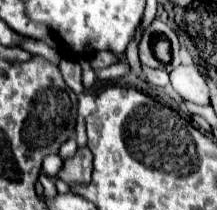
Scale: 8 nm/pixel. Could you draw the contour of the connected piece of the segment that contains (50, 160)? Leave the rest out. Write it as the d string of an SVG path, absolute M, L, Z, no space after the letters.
M46 155L44 157L44 163L42 163L42 169L44 169L44 173L46 175L50 175L50 177L56 177L56 173L60 171L60 167L62 167L62 159L60 159L60 155Z

